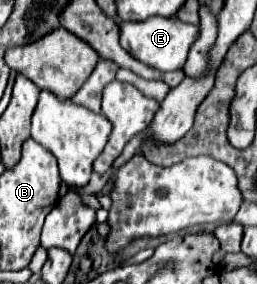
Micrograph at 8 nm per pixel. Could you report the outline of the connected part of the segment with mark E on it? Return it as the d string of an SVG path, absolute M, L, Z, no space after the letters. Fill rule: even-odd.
M150 17L146 21L122 21L120 23L120 45L138 61L152 65L160 71L176 71L184 67L190 45L194 43L198 25L180 21L178 17Z

